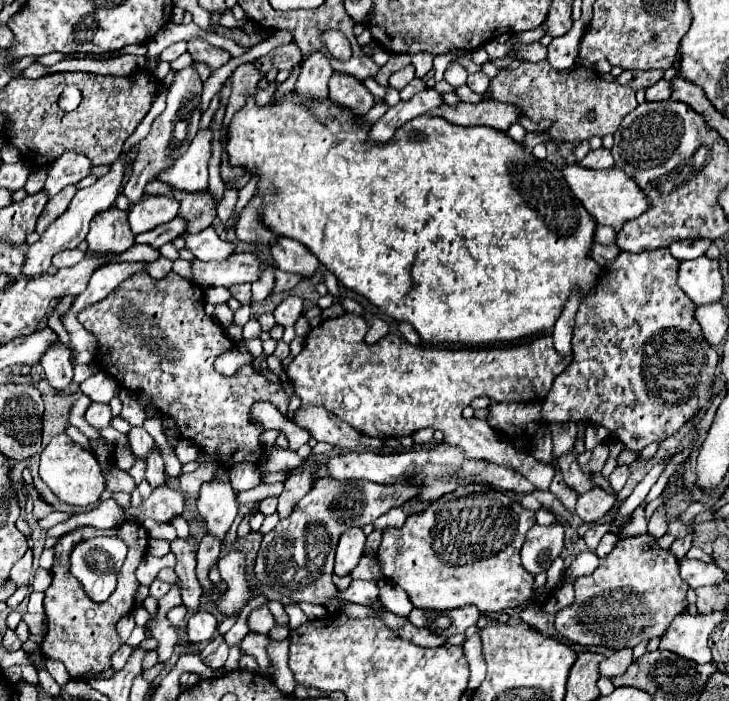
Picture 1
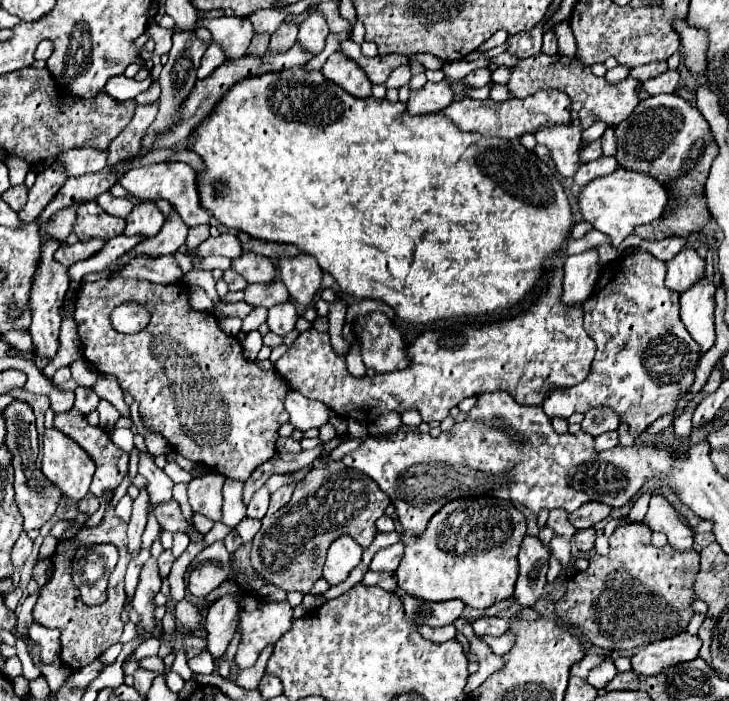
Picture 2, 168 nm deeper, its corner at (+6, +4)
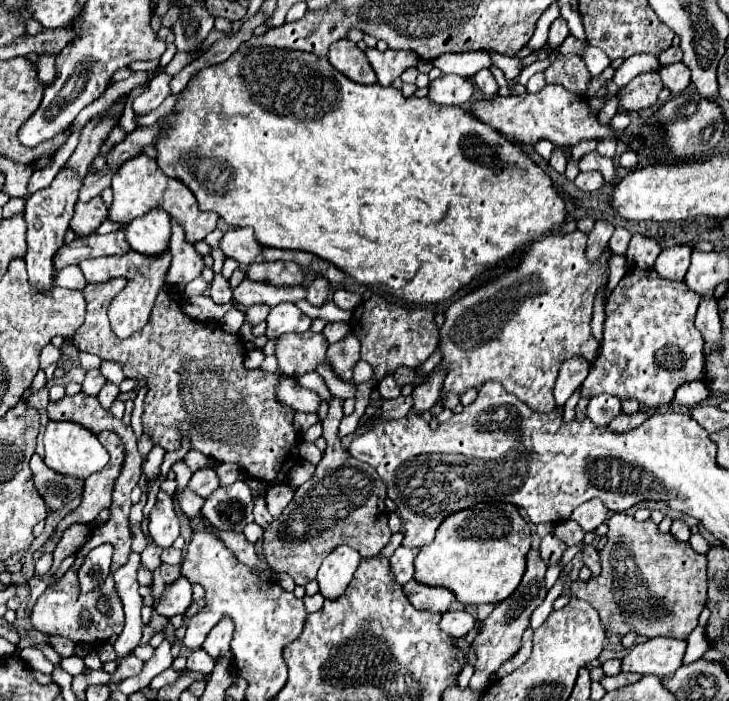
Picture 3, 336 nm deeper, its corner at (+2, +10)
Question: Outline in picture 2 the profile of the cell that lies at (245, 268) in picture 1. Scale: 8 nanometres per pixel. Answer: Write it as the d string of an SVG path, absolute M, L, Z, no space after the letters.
M244 253L232 261L232 269L238 271L248 283L270 283L276 279L276 265L268 257Z

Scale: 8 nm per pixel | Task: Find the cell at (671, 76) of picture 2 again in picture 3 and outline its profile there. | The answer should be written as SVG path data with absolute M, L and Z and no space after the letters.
M674 63L674 65L666 65L658 71L664 87L668 87L672 93L680 93L682 89L688 87L690 83L690 71L684 63Z

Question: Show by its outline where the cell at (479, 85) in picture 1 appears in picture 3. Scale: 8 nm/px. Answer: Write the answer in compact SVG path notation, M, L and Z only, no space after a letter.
M480 69L476 73L476 85L482 89L482 93L486 97L492 97L498 93L498 85L496 85L496 79L492 77L492 73L488 69Z

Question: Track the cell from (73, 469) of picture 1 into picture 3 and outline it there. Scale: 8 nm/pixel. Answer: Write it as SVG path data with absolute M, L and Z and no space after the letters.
M48 421L46 433L44 433L44 447L46 447L46 457L44 463L54 469L56 473L62 475L72 475L78 479L86 479L88 475L100 471L106 467L108 463L108 451L100 445L100 441L96 439L94 433L90 433L88 429L70 423L70 421Z

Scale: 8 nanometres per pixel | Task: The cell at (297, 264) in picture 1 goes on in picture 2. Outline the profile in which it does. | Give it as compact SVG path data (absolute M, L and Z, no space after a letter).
M300 255L294 259L286 257L280 259L280 279L296 303L310 305L320 291L322 269L316 259L308 255Z

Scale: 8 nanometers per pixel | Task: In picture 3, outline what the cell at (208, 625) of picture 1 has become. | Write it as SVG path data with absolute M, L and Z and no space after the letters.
M178 577L172 585L168 585L156 605L156 611L164 617L174 617L184 613L192 603L192 585L186 577Z

